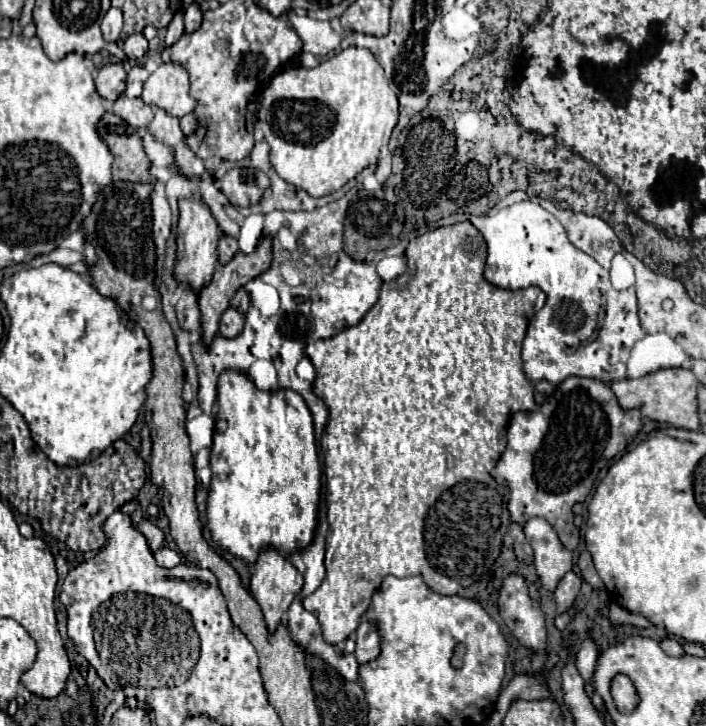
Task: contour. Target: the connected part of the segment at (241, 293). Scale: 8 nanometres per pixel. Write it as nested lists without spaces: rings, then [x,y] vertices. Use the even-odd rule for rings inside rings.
[[[240,287],[240,289],[234,293],[230,305],[236,307],[240,313],[246,313],[246,311],[248,311],[248,305],[250,305],[250,297],[248,297],[248,293]]]

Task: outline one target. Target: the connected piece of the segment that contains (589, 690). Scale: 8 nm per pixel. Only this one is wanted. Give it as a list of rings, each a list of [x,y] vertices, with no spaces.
[[[586,639],[576,655],[576,669],[580,673],[580,677],[584,679],[584,689],[586,689],[586,695],[592,699],[594,695],[594,687],[592,687],[592,673],[594,673],[594,663],[596,663],[596,657],[598,657],[598,649],[596,649],[596,643],[592,639]]]

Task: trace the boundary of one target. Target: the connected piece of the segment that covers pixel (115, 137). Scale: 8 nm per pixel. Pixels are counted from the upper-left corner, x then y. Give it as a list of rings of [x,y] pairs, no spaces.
[[[108,109],[108,113],[102,117],[102,123],[98,123],[98,131],[114,153],[112,175],[116,181],[156,181],[156,177],[150,173],[150,159],[144,153],[142,137],[134,127]]]

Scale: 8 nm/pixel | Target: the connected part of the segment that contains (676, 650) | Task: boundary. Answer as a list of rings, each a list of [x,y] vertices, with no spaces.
[[[662,639],[662,641],[660,641],[660,647],[662,647],[664,653],[668,653],[668,655],[672,655],[672,657],[684,655],[682,645],[680,645],[676,639]]]

